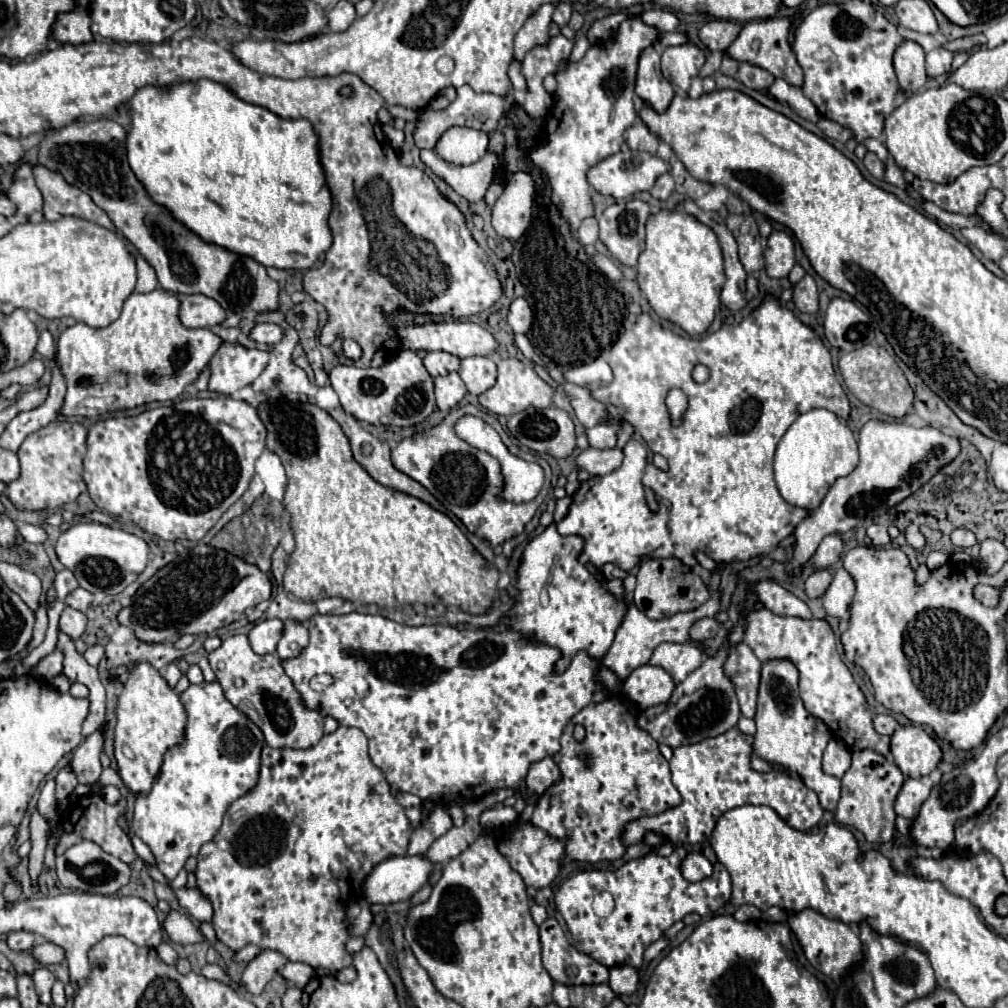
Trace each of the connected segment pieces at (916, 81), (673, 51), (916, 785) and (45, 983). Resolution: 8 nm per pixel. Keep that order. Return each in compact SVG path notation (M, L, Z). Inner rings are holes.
M904 41L898 45L894 53L894 69L898 75L900 87L906 95L918 93L926 85L926 65L924 65L924 49L916 41Z
M678 45L678 47L668 47L662 53L662 73L664 77L684 93L688 93L692 79L698 75L698 71L704 65L704 53L692 45Z
M918 777L918 779L906 779L898 799L896 799L896 813L908 821L914 821L918 817L918 809L930 795L934 783L930 777Z
M38 969L38 971L34 973L32 981L34 981L36 993L38 993L38 997L40 997L40 1003L44 1003L44 1005L50 1005L50 1003L52 1003L50 989L52 989L52 985L54 985L56 977L54 977L54 975L52 975L48 969Z

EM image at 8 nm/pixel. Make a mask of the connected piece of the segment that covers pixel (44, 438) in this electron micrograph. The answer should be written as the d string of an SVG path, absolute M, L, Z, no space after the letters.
M50 423L50 425L42 427L40 431L34 433L34 439L26 439L20 445L18 457L20 457L22 471L16 481L8 483L6 495L18 509L34 509L34 511L40 511L40 509L54 511L66 503L76 501L76 497L86 491L86 485L82 481L84 455L86 455L86 429L80 423Z

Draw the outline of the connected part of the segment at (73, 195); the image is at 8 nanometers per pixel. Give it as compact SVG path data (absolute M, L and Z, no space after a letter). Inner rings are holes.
M36 165L36 185L44 197L42 211L46 221L58 221L64 215L72 215L116 231L108 215L84 191L74 185L68 185L60 173Z

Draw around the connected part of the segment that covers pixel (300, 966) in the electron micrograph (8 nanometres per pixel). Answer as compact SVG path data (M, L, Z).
M286 963L282 969L280 969L280 975L284 977L284 979L288 979L288 981L292 981L296 987L304 987L308 981L310 981L310 977L312 977L312 973L314 973L314 969L310 967L310 965L306 965L306 963Z

